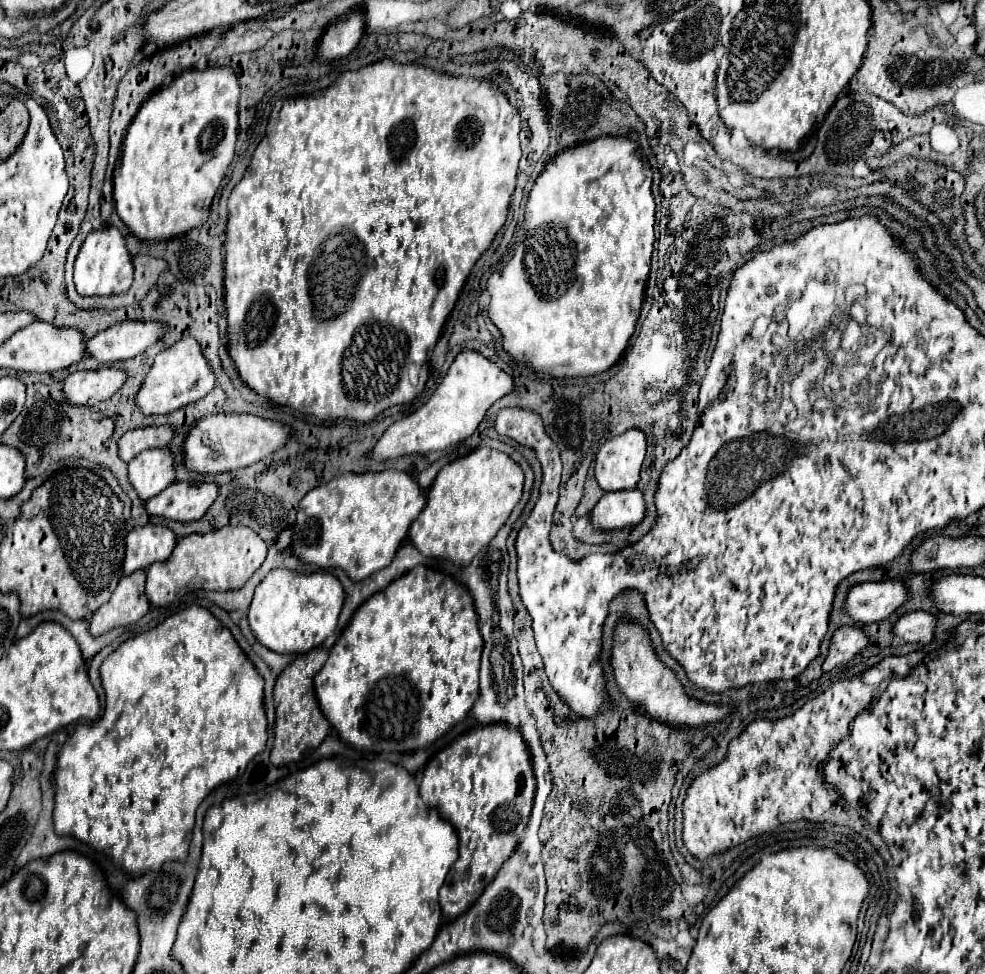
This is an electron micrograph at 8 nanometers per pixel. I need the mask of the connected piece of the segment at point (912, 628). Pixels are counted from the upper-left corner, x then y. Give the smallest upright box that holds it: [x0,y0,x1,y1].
[893,612,935,644]

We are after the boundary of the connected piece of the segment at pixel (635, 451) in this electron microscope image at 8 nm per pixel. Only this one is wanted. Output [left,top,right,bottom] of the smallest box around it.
[597,430,645,492]

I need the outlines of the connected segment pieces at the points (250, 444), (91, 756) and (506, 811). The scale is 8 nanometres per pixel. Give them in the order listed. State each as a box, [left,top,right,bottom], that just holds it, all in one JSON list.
[[183,414,291,474],[53,606,267,874],[421,724,535,918]]

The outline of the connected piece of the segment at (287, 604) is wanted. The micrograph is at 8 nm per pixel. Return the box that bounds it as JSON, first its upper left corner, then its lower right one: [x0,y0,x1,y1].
[249,568,343,654]

